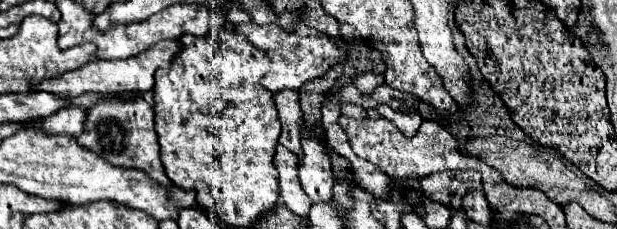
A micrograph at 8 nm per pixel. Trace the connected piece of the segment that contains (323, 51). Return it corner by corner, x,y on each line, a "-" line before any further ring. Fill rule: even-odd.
244,23
244,25
234,25
232,27
236,33
242,33
248,41
252,41
260,51
268,53
272,59
270,71
264,75
264,87
272,93
278,93
282,89
300,89
302,83
322,77
332,65
338,61
344,61
344,51
338,49
336,41
326,37
324,33
298,23
294,33
280,31
278,25
256,25
256,23

